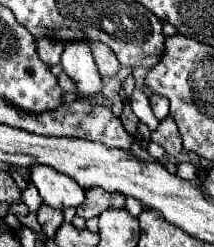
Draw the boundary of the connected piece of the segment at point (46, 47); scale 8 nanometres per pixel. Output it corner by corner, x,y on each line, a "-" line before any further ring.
37,40
37,52
41,56
41,60
45,60
45,64
55,66
61,60
61,52
63,52
63,44
53,44
53,40

